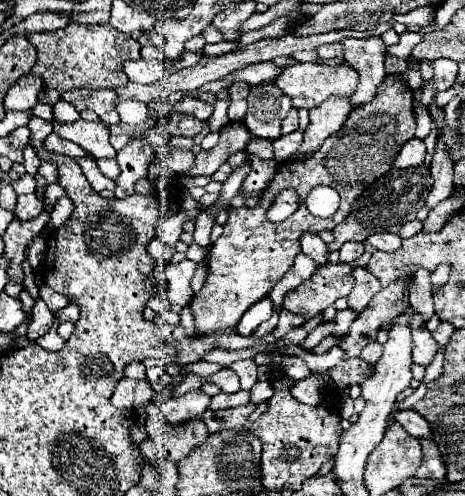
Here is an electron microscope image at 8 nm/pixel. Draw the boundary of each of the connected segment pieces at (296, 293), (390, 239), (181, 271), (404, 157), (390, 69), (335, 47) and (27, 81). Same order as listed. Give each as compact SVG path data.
M325 264L305 280L299 288L291 290L283 298L283 308L303 316L315 318L337 298L347 298L353 290L353 268L349 264Z
M377 232L367 238L367 242L381 252L395 252L401 248L401 238L391 232Z
M183 260L181 264L167 264L165 268L165 276L167 276L167 296L171 304L179 304L179 306L187 306L191 302L189 294L193 294L189 280L195 272L195 262L191 260Z
M411 138L409 142L405 142L405 146L401 148L395 166L397 168L411 168L411 166L419 166L425 160L425 144L419 138Z
M387 55L384 60L386 74L401 75L407 69L407 61Z
M333 42L333 44L323 44L317 48L317 54L321 60L329 60L335 56L343 56L343 46L341 42Z
M27 74L13 84L5 96L5 110L31 110L37 104L37 96L43 90L41 76Z

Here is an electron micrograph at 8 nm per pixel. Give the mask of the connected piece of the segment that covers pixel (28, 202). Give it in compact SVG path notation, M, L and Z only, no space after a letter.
M25 194L17 198L17 208L15 208L15 216L19 220L31 220L37 218L43 212L41 200L37 198L37 194Z

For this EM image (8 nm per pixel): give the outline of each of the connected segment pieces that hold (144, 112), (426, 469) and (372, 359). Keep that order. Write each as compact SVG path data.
M135 100L117 102L117 114L123 124L131 124L131 126L149 120L149 108L145 106L145 102L135 102Z
M419 438L419 444L423 450L423 462L421 468L415 472L415 478L445 478L447 470L435 442Z
M371 342L369 346L365 346L365 350L361 352L361 358L367 362L367 364L375 364L377 362L377 358L381 358L381 350L383 350L383 346L379 344L379 342Z

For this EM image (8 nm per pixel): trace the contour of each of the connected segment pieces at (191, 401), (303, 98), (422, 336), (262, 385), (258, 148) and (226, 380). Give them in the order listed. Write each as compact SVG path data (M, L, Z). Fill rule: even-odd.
M195 390L195 392L187 392L183 396L165 400L161 410L163 410L167 422L179 424L189 418L199 418L209 408L209 400L211 400L211 396L207 396L201 390Z
M299 62L299 64L287 66L277 76L275 86L293 100L295 108L311 110L321 102L325 102L329 96L351 96L357 88L357 82L359 82L359 74L349 64L329 66L329 64L317 64L317 62L305 62L305 64Z
M415 328L413 330L413 352L411 352L411 356L413 356L415 364L429 366L437 354L437 350L439 350L439 346L427 328Z
M263 380L263 382L257 382L253 388L251 388L251 402L265 402L273 396L273 384L269 380Z
M250 134L249 146L247 146L247 152L249 154L258 155L264 160L273 159L273 146L272 141L259 138L253 134Z
M223 368L217 374L209 376L209 382L217 384L223 392L239 392L241 384L239 384L239 376L231 370L231 368Z

